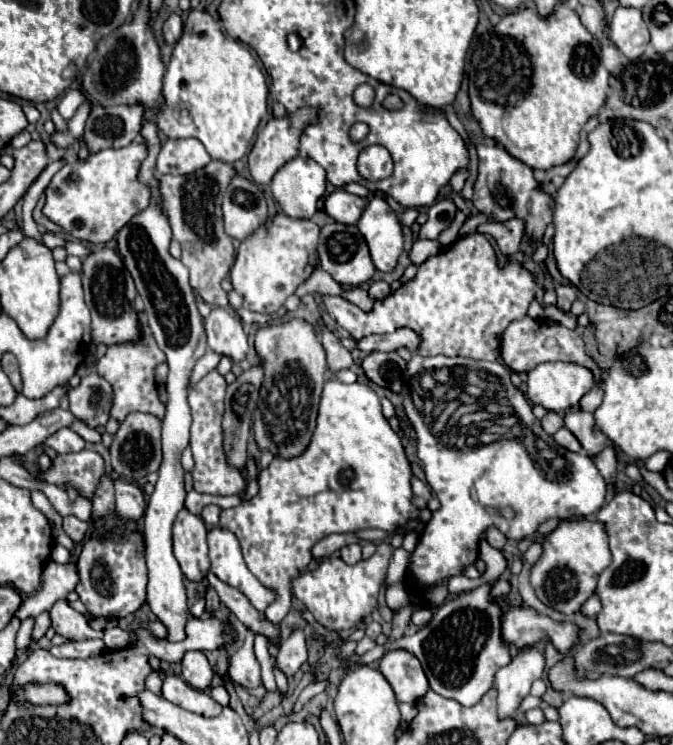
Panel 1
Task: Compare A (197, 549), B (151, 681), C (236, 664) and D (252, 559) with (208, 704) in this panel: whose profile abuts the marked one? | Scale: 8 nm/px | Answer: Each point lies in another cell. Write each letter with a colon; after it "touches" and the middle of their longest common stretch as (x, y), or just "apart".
A: apart
B: touches (161, 687)
C: apart
D: apart

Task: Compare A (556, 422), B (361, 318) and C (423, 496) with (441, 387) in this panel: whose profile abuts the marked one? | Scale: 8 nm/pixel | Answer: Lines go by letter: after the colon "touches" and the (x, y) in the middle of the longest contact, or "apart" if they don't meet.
A: touches (544, 430)
B: touches (456, 355)
C: touches (429, 486)

